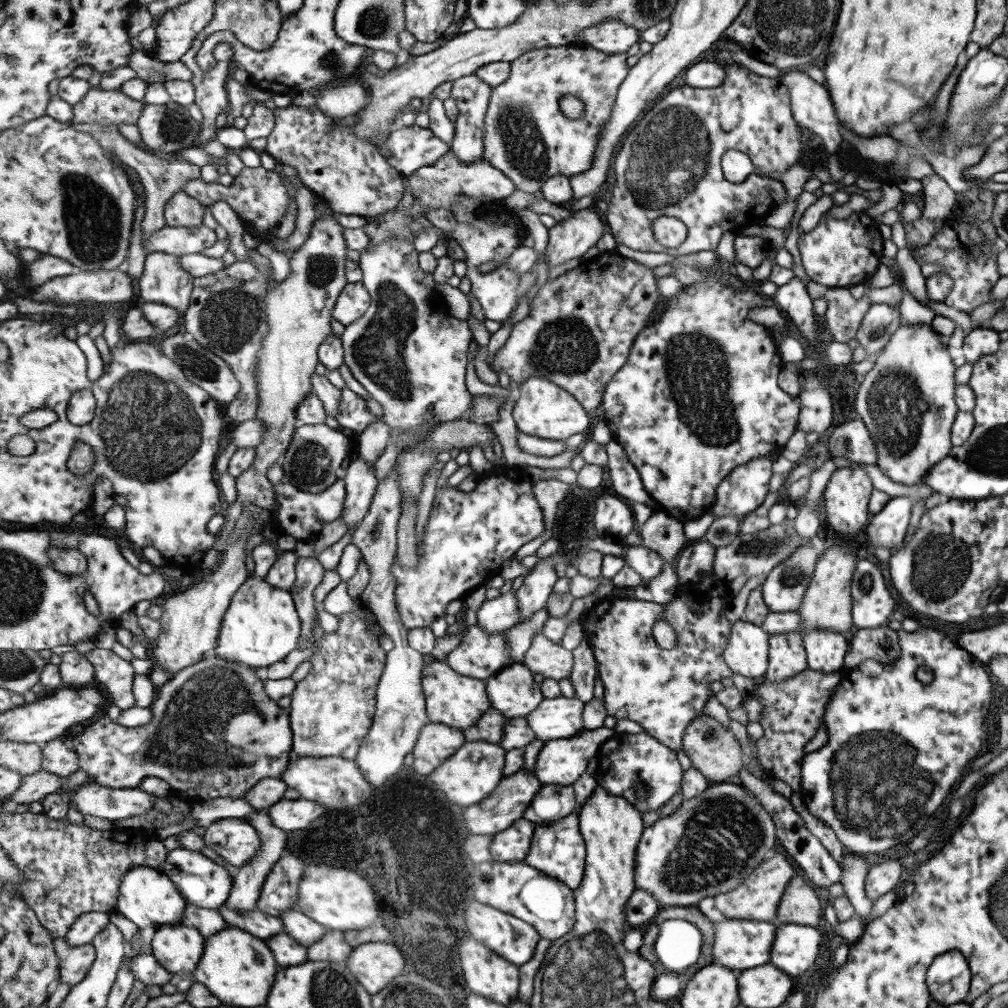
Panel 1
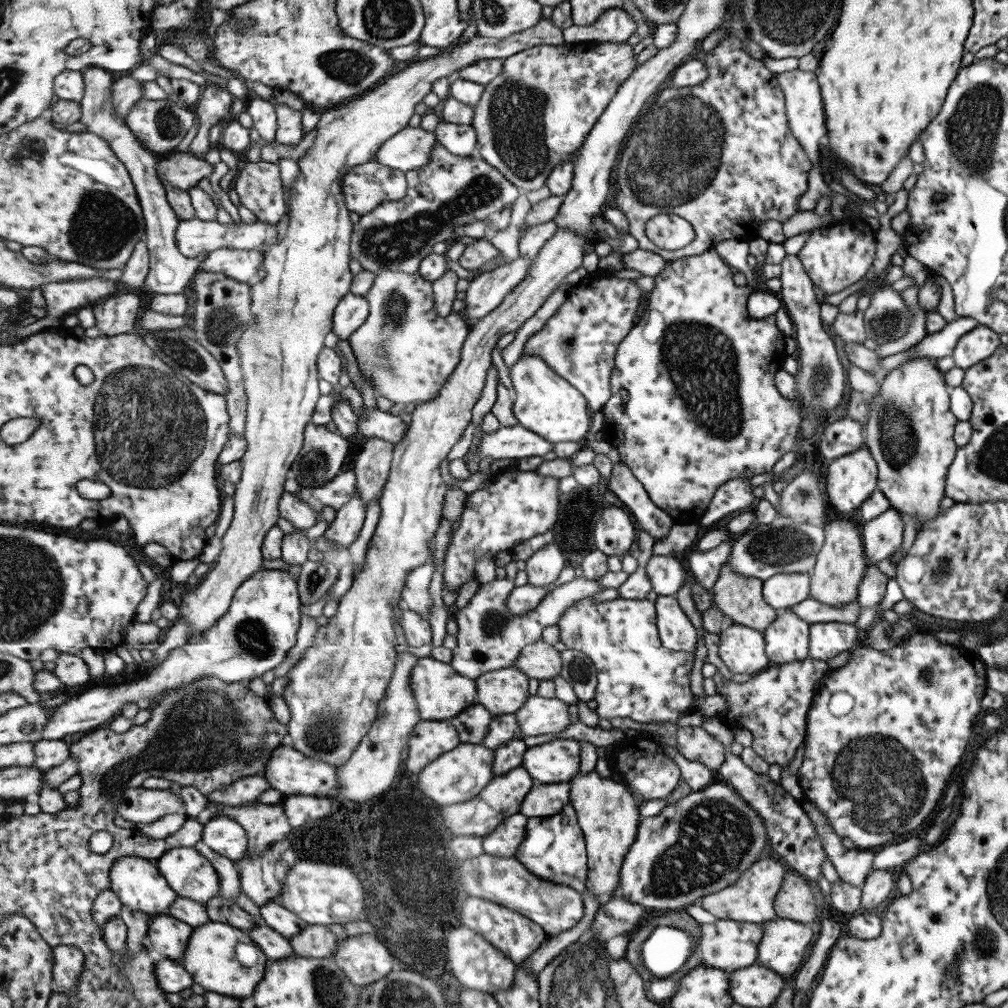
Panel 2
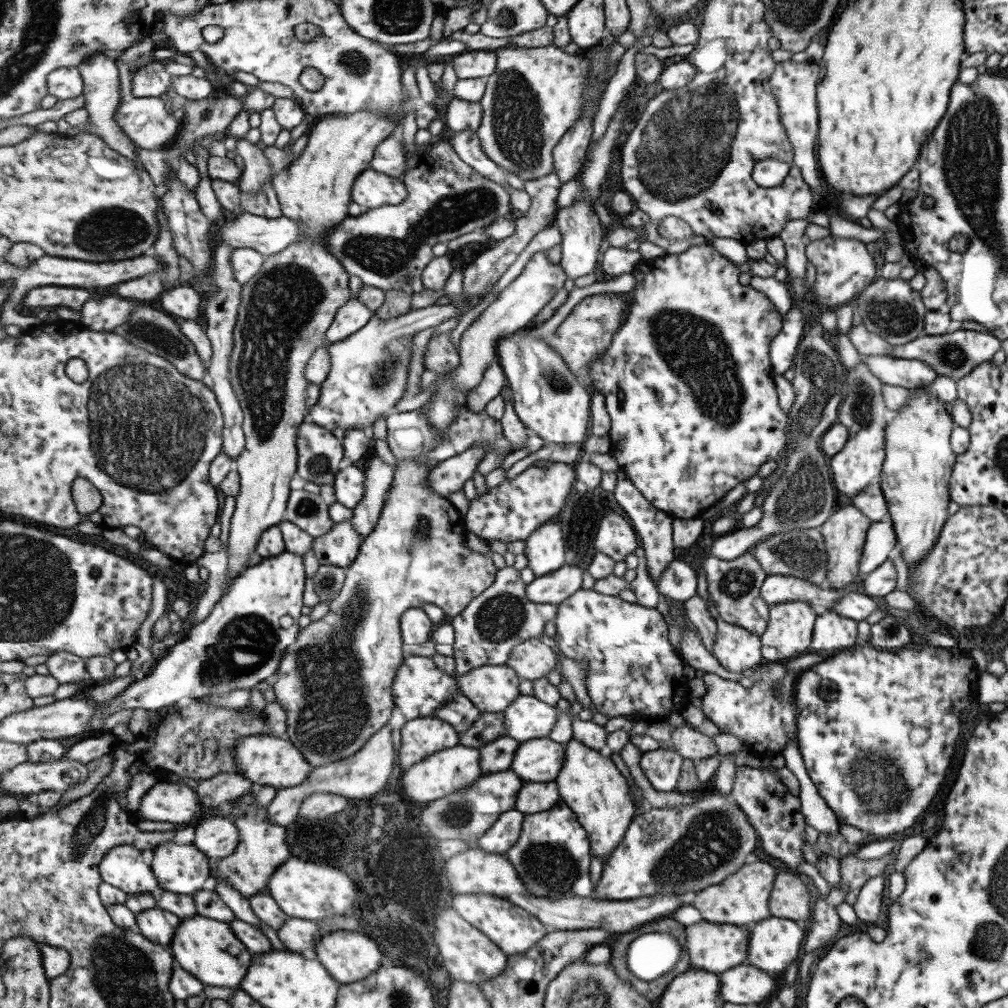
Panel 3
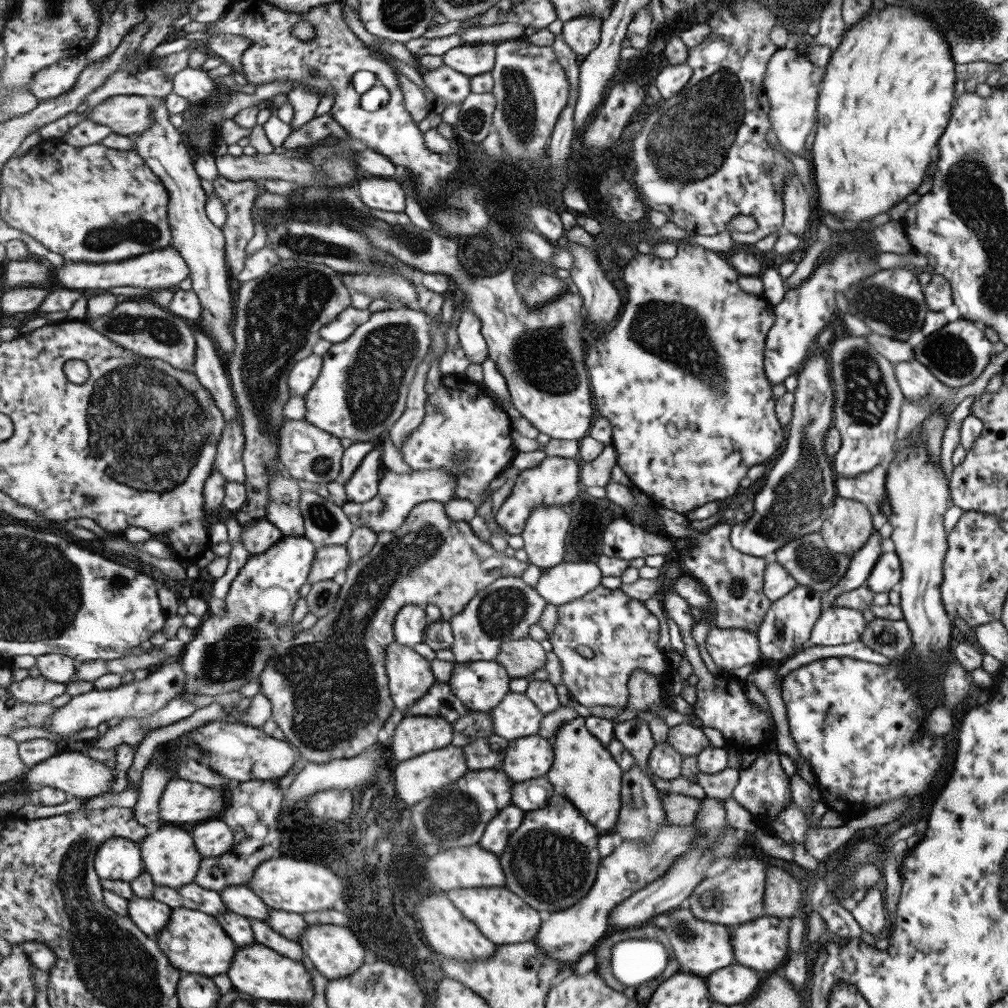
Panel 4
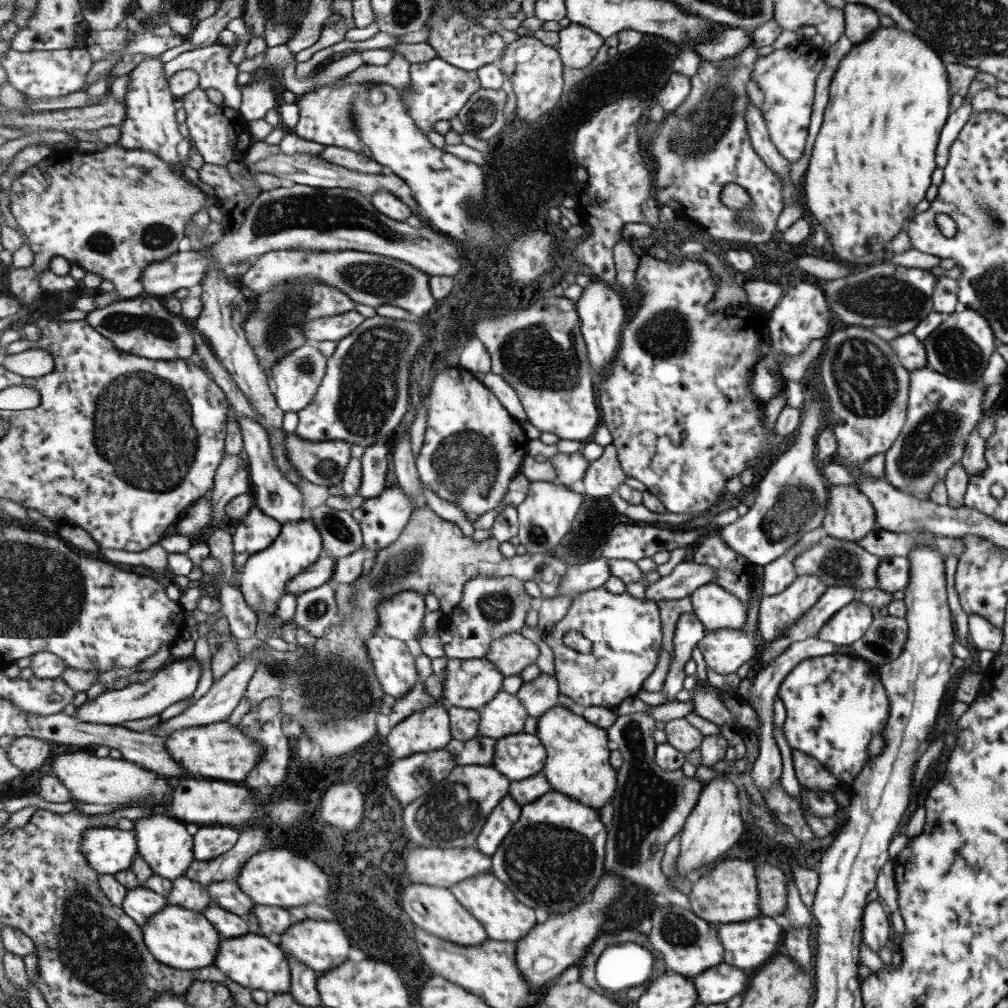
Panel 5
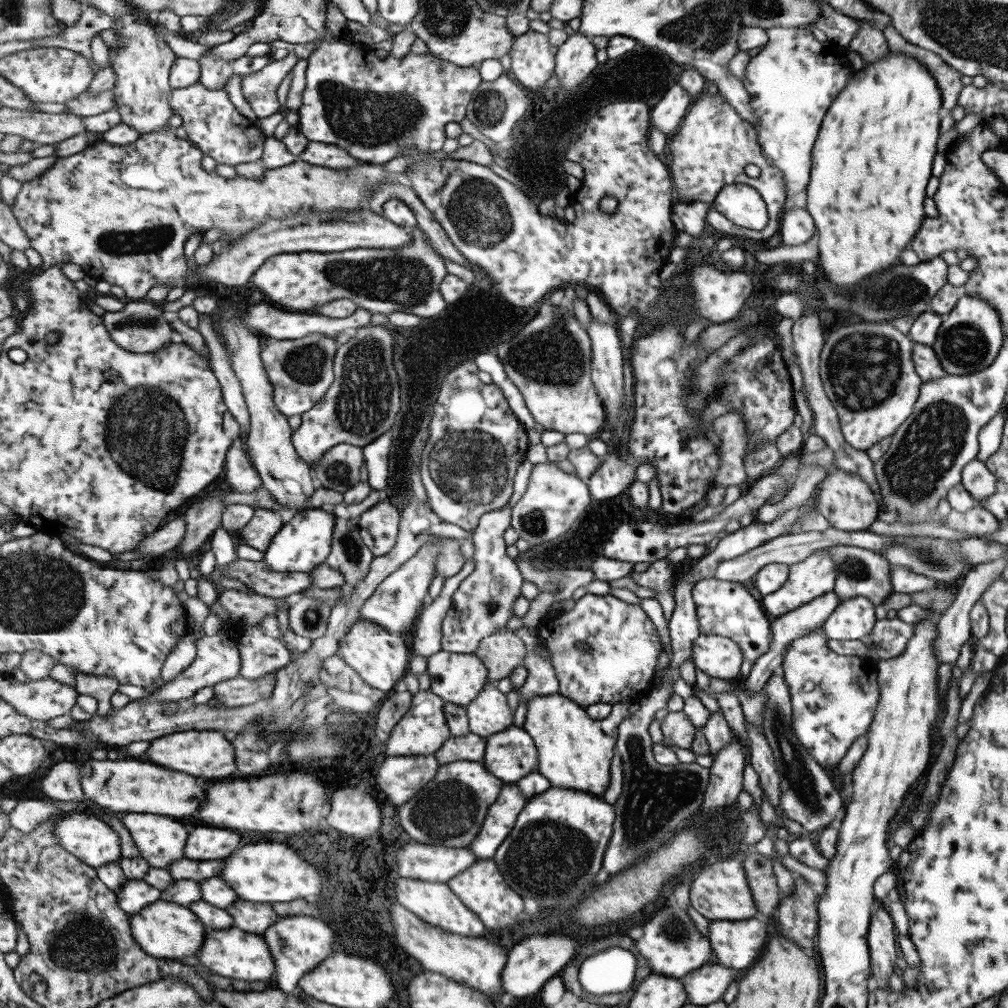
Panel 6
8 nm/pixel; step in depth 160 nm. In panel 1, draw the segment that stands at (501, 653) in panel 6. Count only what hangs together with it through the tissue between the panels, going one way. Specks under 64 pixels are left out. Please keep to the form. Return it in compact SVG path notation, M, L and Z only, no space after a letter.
M542 632L532 639L532 645L524 654L523 663L545 679L560 681L569 679L574 667L574 652L560 643L549 641Z

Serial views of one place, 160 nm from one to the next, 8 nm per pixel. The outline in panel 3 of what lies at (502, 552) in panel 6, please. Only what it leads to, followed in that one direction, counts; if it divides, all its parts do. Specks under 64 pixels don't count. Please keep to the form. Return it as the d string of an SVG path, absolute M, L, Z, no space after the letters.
M503 567L498 571L496 581L483 593L474 598L463 613L450 618L456 630L456 642L453 656L456 660L455 676L463 676L470 670L487 665L505 665L512 655L515 646L533 639L539 639L545 633L548 622L554 621L558 615L558 605L533 602L528 596L528 585L519 570Z

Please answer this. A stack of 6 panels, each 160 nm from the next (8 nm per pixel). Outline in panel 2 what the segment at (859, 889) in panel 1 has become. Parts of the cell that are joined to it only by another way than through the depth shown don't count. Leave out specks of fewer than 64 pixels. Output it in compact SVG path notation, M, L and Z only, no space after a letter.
M803 799L800 803L806 817L811 821L819 841L821 841L826 858L835 868L839 879L855 886L855 888L861 888L865 878L871 873L873 852L863 849L858 853L850 853L845 848L844 842L828 825L825 815L817 810L811 801Z

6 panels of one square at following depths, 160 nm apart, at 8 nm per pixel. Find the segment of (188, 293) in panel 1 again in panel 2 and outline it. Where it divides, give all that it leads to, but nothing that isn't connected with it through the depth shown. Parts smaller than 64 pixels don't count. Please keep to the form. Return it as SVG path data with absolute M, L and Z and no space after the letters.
M90 67L82 71L84 74L84 81L86 84L86 93L84 99L80 102L82 104L82 119L80 120L86 126L86 130L101 135L112 147L116 155L126 164L126 168L130 173L130 177L135 183L138 194L140 195L141 206L144 209L145 220L147 222L148 234L145 236L148 242L148 249L150 252L151 270L146 278L145 290L153 292L154 294L183 294L185 288L189 286L189 282L193 280L200 270L200 262L202 262L208 253L201 252L197 258L187 258L178 247L177 244L177 227L180 223L176 212L173 210L166 194L164 184L157 178L157 165L160 157L153 156L153 152L146 149L142 142L136 137L136 134L126 125L126 121L122 116L117 114L114 109L114 84L117 81L117 75L99 67Z

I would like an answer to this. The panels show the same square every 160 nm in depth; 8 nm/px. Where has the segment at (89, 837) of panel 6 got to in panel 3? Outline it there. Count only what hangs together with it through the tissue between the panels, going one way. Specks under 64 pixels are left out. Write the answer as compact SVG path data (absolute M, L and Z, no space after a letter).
M117 846L117 848L111 850L111 852L105 856L105 860L101 862L100 872L104 882L119 888L119 890L123 890L123 892L128 895L153 893L155 896L159 896L165 892L163 887L159 885L157 876L153 873L152 866L145 862L143 852L135 846Z

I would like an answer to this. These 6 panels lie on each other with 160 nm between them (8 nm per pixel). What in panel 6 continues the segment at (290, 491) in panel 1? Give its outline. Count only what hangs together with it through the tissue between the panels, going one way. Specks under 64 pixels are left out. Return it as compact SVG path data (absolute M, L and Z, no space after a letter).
M395 431L385 434L364 448L369 474L368 482L373 489L378 490L382 495L388 488L388 480L391 476L389 457L392 453L394 434Z

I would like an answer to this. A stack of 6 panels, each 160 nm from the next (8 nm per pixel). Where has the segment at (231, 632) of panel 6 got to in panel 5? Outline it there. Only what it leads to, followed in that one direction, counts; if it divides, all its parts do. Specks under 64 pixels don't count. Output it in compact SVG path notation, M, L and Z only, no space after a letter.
M187 657L182 660L169 661L160 668L153 677L142 683L127 685L123 689L109 689L94 700L87 699L78 709L75 718L86 723L118 725L127 720L141 720L159 715L165 708L173 706L175 702L181 702L199 686L199 680L203 676L203 666L197 658Z

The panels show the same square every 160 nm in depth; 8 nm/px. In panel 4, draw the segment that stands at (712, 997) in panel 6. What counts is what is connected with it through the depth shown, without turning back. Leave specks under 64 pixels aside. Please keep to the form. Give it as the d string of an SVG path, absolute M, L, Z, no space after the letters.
M733 964L709 976L709 992L713 994L713 1000L727 1006L747 1000L757 990L757 984L759 976L739 964Z

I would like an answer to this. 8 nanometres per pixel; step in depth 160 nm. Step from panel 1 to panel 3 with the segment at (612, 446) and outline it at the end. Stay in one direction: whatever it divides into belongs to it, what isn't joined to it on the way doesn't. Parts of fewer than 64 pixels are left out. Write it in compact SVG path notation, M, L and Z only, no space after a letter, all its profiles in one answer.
M620 469L617 473L617 483L614 496L617 503L625 511L631 519L632 525L640 536L642 548L645 550L648 569L651 578L660 583L664 572L668 570L669 565L675 560L675 545L674 545L674 518L669 516L667 512L656 508L639 490L635 483L625 474L625 471Z

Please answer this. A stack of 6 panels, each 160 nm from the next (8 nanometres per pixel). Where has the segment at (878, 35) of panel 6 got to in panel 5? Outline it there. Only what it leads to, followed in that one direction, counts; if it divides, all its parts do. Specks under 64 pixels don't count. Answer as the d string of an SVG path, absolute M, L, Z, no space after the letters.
M846 3L843 12L843 35L852 45L865 42L866 38L879 29L878 14L862 4Z

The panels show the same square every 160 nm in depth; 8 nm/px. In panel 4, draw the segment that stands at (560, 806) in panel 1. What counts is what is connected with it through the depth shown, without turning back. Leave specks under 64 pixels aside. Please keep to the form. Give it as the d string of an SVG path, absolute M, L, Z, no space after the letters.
M547 776L517 782L513 788L513 802L523 810L532 811L545 808L549 799L557 794Z

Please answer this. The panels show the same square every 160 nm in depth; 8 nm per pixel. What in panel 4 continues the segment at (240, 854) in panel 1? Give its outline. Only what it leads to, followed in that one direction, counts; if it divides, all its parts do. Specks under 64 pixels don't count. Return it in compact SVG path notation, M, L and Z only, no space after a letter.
M222 819L199 823L193 833L196 848L204 859L212 857L225 859L236 844L234 836L236 832Z

